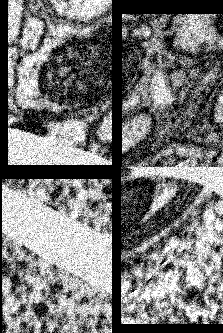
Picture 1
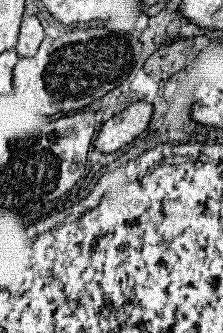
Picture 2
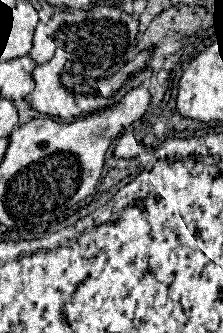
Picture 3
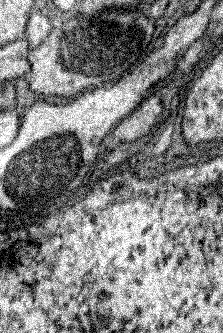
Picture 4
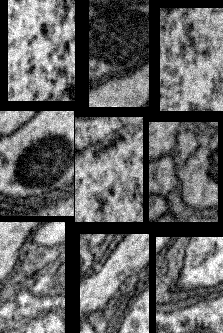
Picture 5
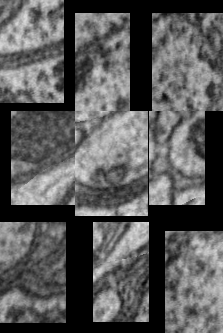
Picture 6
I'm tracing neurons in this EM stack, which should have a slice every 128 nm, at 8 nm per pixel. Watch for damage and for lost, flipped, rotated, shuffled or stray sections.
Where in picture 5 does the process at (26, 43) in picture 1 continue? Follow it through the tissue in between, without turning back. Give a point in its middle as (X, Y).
(188, 145)

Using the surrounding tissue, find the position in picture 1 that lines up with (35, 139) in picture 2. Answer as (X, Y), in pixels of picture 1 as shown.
(43, 128)

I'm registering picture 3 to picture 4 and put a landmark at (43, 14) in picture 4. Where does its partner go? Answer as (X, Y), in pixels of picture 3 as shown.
(33, 2)

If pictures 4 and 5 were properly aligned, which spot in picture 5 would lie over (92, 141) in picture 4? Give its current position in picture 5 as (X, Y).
(8, 251)

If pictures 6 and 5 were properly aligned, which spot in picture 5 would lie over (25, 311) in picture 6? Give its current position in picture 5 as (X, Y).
(14, 325)

